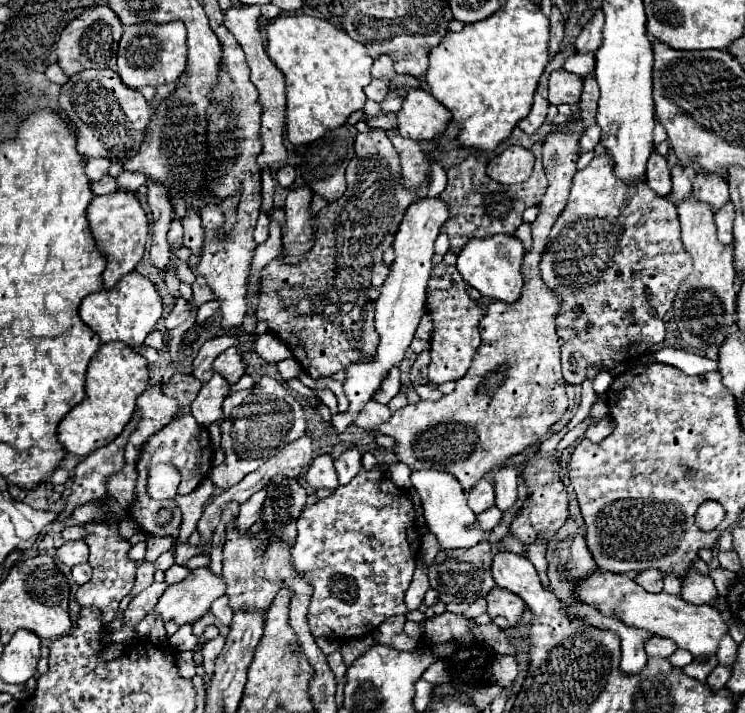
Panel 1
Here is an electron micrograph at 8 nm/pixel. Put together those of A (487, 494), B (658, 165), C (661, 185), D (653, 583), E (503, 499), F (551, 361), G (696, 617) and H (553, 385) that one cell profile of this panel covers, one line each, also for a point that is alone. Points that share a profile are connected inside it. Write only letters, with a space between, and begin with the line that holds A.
A
B C
D
E
F H
G

